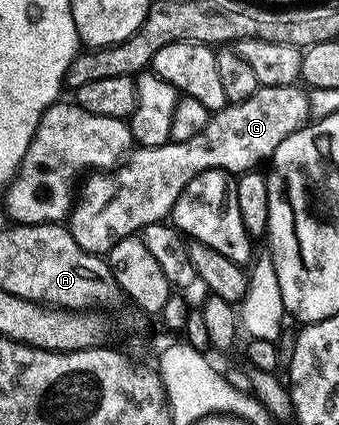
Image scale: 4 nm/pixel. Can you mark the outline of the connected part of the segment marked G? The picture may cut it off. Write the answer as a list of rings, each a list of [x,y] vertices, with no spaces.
[[[293,84],[291,86],[261,86],[254,92],[254,96],[250,96],[246,100],[235,104],[229,104],[223,106],[218,111],[215,111],[209,117],[206,128],[202,132],[198,132],[198,136],[193,136],[190,140],[182,140],[181,142],[170,141],[165,146],[142,146],[131,151],[127,160],[115,167],[111,172],[96,172],[90,177],[87,177],[82,184],[78,199],[75,201],[72,213],[70,215],[70,229],[74,240],[78,240],[78,244],[82,248],[86,248],[86,252],[91,254],[99,254],[101,256],[107,256],[110,252],[110,248],[114,248],[114,244],[118,244],[118,240],[123,238],[130,238],[142,232],[145,227],[155,222],[163,222],[171,215],[174,204],[178,200],[178,196],[182,196],[182,192],[186,188],[186,184],[190,184],[190,180],[194,180],[194,176],[198,176],[202,172],[207,170],[223,170],[224,173],[233,176],[239,176],[245,174],[247,170],[255,170],[261,164],[259,162],[267,163],[273,152],[278,148],[278,144],[282,144],[282,140],[286,140],[286,136],[290,136],[294,132],[298,132],[303,126],[308,125],[310,121],[310,107],[308,105],[308,94],[305,93],[299,85]]]

